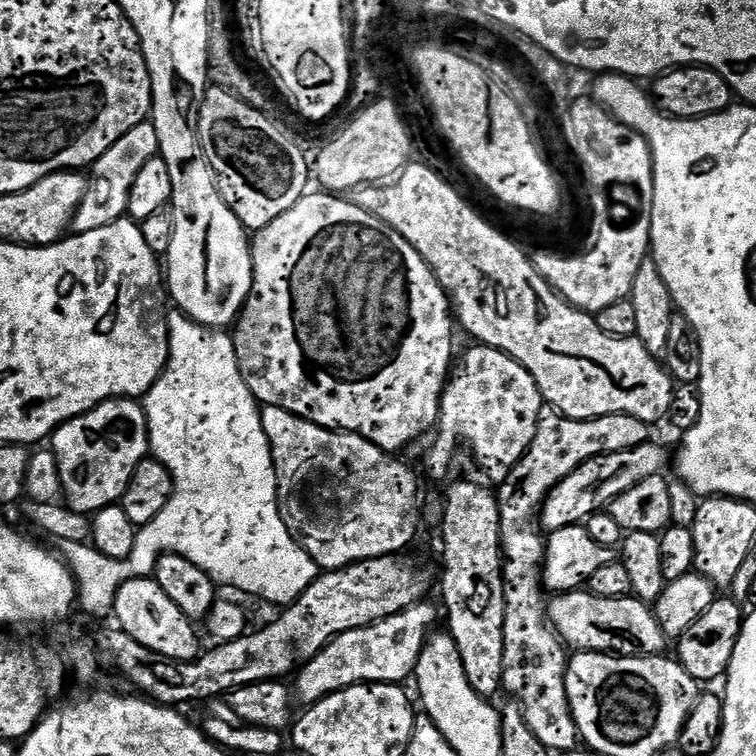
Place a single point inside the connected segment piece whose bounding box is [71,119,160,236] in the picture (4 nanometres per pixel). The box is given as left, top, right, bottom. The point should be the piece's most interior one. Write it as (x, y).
(106, 200)

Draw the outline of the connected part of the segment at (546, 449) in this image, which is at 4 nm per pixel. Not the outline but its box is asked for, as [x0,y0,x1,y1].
[498,414,650,754]

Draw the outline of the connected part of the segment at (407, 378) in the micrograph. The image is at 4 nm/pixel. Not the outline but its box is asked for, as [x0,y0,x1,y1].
[231,190,454,454]

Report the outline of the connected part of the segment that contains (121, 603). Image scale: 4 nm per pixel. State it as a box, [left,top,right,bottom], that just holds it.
[114,579,202,660]

